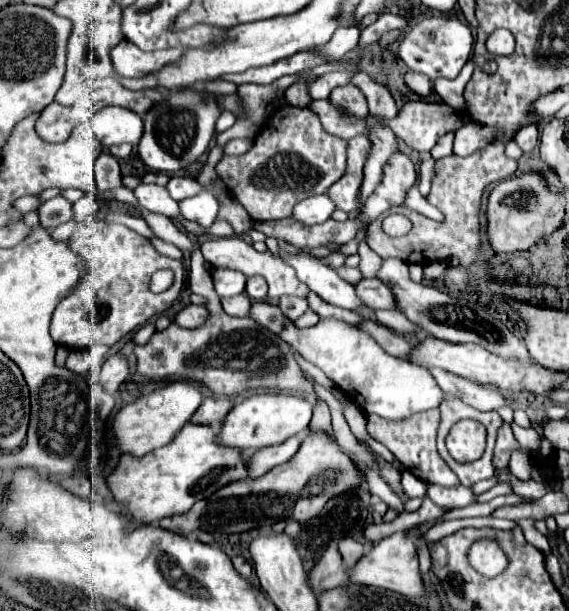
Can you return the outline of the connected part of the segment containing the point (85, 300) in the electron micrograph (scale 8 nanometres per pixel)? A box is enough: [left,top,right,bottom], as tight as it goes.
[51,222,183,348]

